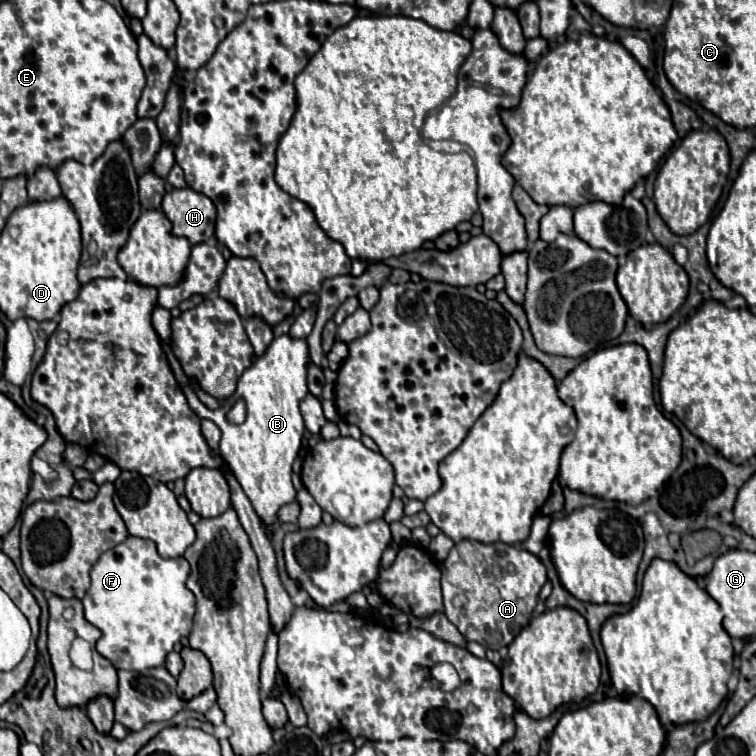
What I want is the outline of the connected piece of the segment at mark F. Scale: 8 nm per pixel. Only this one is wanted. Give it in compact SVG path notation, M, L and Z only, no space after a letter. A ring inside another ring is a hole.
M129 536L125 542L107 550L91 570L91 588L83 598L85 618L103 632L97 642L97 650L105 656L115 668L123 670L147 670L165 664L167 654L175 644L191 632L193 624L193 594L185 586L189 576L189 564L185 558L161 558L151 540Z

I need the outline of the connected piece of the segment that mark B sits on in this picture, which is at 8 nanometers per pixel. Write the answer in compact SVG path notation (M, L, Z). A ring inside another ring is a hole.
M289 334L275 336L273 342L267 346L267 350L257 356L257 360L243 372L239 378L239 388L227 402L221 404L217 410L209 410L189 388L189 382L185 382L185 374L181 374L181 366L177 358L173 358L170 345L161 342L167 360L177 376L177 380L183 384L183 392L187 396L187 402L191 410L199 418L207 418L215 422L221 430L221 444L219 454L229 464L231 472L235 474L237 482L241 484L243 492L251 500L257 516L265 524L277 522L275 514L277 510L295 500L295 488L291 484L291 464L297 458L297 452L301 448L301 438L305 432L303 416L299 412L299 402L309 394L307 388L307 366L309 366L309 346L305 338L291 338ZM237 400L245 400L247 406L247 418L243 424L231 424L227 420L227 412L235 406Z

